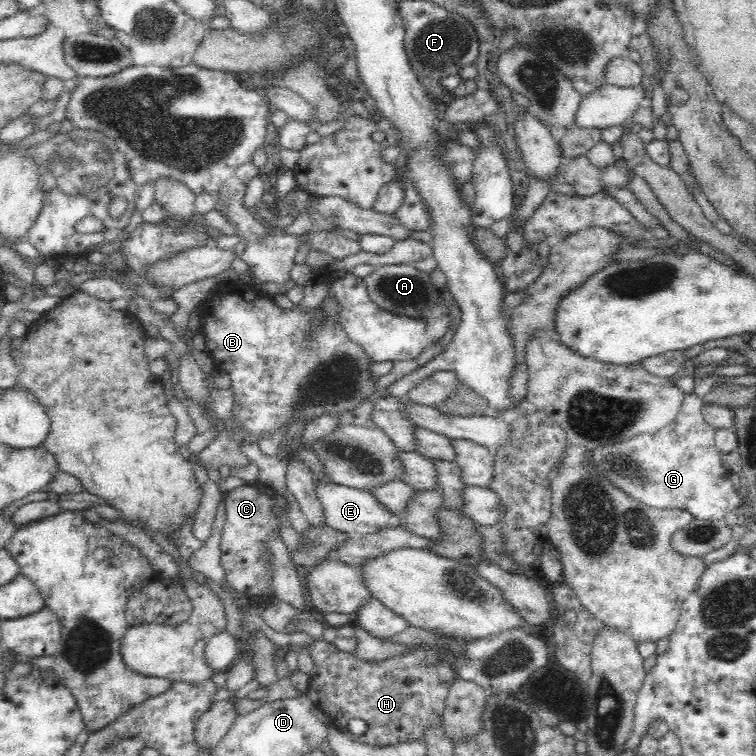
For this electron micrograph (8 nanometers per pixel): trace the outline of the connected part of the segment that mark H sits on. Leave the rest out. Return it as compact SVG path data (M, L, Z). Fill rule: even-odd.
M306 640L312 658L324 670L311 674L307 693L316 708L331 718L331 723L338 727L350 740L386 746L412 740L419 740L422 731L428 725L435 725L443 715L447 692L458 679L456 668L448 662L438 662L436 654L414 650L410 654L396 653L392 658L380 661L364 661L348 652L340 652L333 643L318 642L311 644ZM353 718L362 718L367 730L356 735L348 729Z

